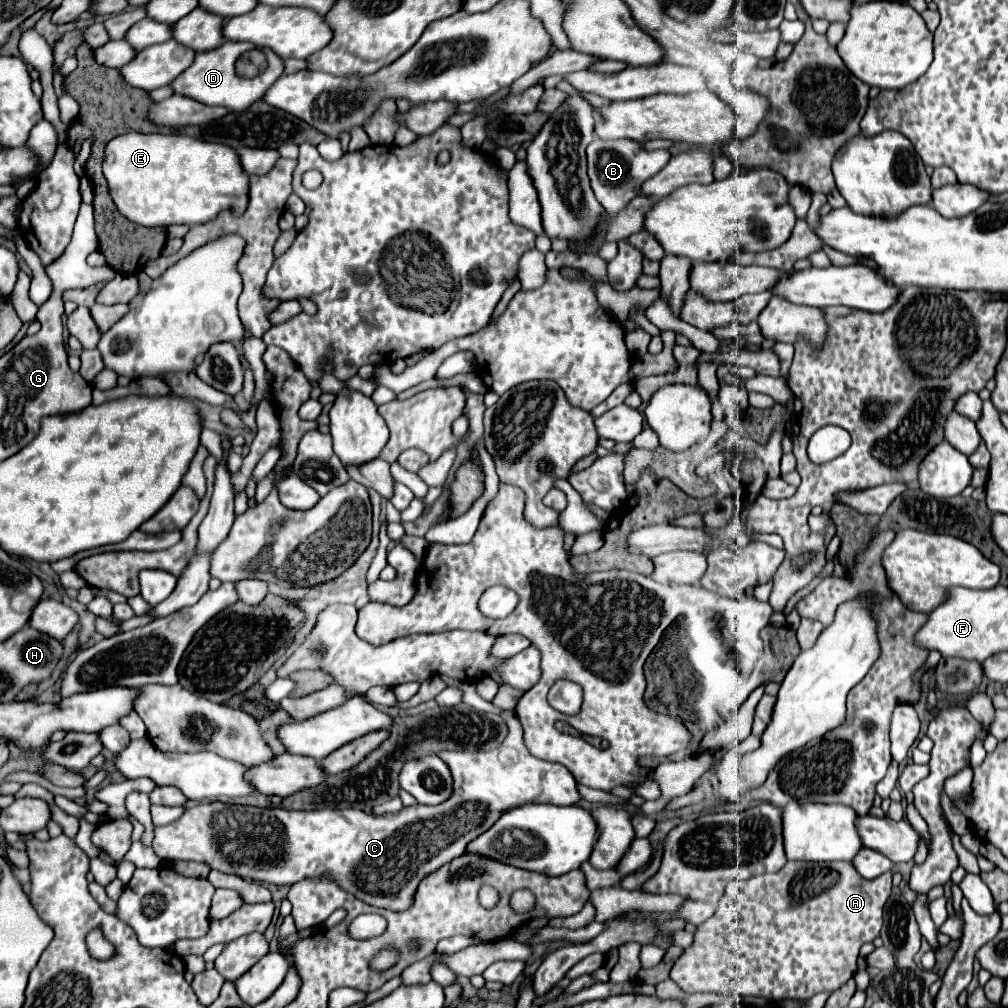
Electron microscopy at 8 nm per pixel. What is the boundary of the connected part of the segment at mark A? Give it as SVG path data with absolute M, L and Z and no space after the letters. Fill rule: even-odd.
M787 862L779 872L773 872L773 874L761 874L761 876L753 876L749 880L733 880L727 884L727 890L725 890L723 898L719 900L715 914L697 926L693 944L689 948L685 948L683 954L677 958L677 962L673 964L671 978L687 994L721 992L721 994L739 994L739 996L763 996L769 1000L783 1000L783 998L807 1000L819 992L835 992L855 974L855 970L857 970L855 964L859 958L861 944L873 942L879 936L879 930L883 924L883 906L889 900L889 896L891 896L891 872L885 872L873 880L865 880L863 876L857 876L851 862L825 862L825 864Z

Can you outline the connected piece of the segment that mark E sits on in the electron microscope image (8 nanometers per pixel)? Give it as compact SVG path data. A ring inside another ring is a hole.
M129 132L113 138L105 148L103 174L109 192L119 212L141 226L171 226L171 224L207 224L221 212L241 216L249 204L249 176L241 168L239 156L233 148L215 142L195 140L181 134L137 134Z

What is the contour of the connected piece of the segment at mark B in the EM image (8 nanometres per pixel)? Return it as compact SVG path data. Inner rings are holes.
M593 140L587 146L587 162L589 162L589 178L591 178L591 188L595 192L595 198L601 202L601 206L607 210L609 216L617 216L629 200L633 200L645 180L649 176L655 176L657 170L661 170L669 162L671 154L669 150L645 150L639 142L635 140Z

